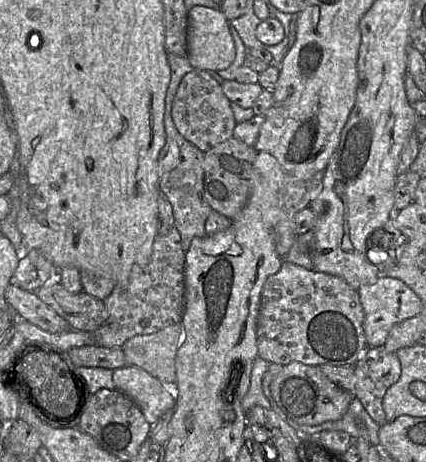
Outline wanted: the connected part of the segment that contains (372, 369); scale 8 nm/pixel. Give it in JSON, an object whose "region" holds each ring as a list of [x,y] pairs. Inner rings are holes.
{"region":[[[382,347],[368,348],[354,364],[356,378],[352,395],[378,424],[386,423],[382,402],[387,389],[398,381],[401,373],[396,353]]]}

